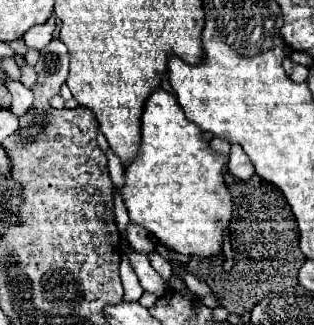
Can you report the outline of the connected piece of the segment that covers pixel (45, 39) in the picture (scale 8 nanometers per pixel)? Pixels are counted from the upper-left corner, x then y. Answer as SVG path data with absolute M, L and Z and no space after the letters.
M51 16L45 24L41 26L33 26L25 36L23 42L27 44L27 48L35 48L41 50L43 46L47 46L53 40L53 30L55 30L55 16Z

